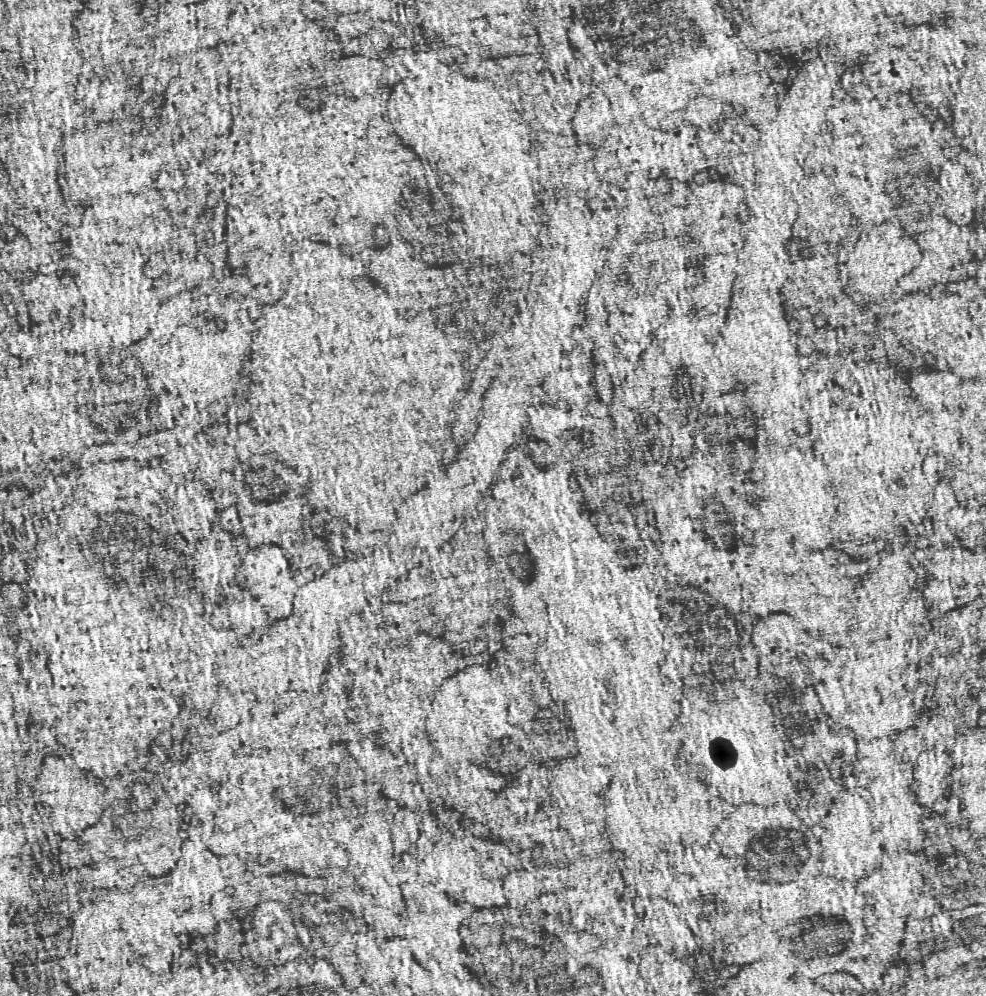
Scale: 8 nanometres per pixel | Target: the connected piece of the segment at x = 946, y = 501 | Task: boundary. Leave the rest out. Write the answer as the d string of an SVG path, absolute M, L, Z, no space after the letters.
M940 479L934 485L934 493L932 493L932 503L930 503L930 517L934 521L944 519L946 513L956 505L954 493L950 489L948 479Z

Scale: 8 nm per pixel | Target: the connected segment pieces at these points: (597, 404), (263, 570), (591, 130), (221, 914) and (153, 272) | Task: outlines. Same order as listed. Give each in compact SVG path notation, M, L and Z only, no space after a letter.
M600 399L590 401L590 405L588 405L586 411L588 411L590 415L594 415L594 417L608 417L608 415L610 415L610 407L604 405Z
M270 543L250 545L242 555L242 563L240 563L240 569L236 575L236 585L246 589L264 607L264 611L272 619L284 617L292 609L290 603L292 603L296 585L294 585L290 571L288 571L288 559L282 553L282 549L276 545L270 545Z
M604 93L586 95L572 115L572 131L578 147L602 147L612 129L612 111Z
M219 892L212 897L212 913L214 913L218 923L231 922L233 917L233 912L230 909L231 901L233 901L232 897L223 892Z
M160 253L160 255L156 255L156 257L148 263L146 275L148 275L150 279L156 279L156 277L162 275L166 269L168 269L168 259L164 257L164 253Z

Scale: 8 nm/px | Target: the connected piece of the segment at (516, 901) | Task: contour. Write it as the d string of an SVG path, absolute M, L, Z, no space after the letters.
M516 869L516 871L510 871L506 877L504 877L504 897L508 901L510 907L514 909L522 909L526 907L528 903L536 901L536 897L540 895L540 883L538 879L524 871L524 869Z

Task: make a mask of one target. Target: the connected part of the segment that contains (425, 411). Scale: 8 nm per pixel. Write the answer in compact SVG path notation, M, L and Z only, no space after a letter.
M302 241L296 245L296 251L292 255L292 275L288 281L288 289L280 299L264 305L262 317L254 323L250 348L252 383L246 393L246 401L248 401L254 429L260 435L264 449L270 453L270 457L276 459L278 463L284 463L296 469L300 475L306 475L312 479L312 489L306 495L306 501L312 509L326 511L334 519L344 519L362 533L368 533L368 531L390 533L396 523L396 509L400 507L400 503L416 495L416 491L422 491L424 487L432 487L432 483L436 483L436 479L440 479L442 475L440 451L442 451L444 427L448 423L454 397L464 387L462 359L460 359L460 353L454 351L450 339L442 335L440 331L436 331L434 327L422 327L418 319L412 319L412 321L404 319L404 315L400 315L398 303L368 277L368 269L360 261L348 257L346 253L330 245Z

